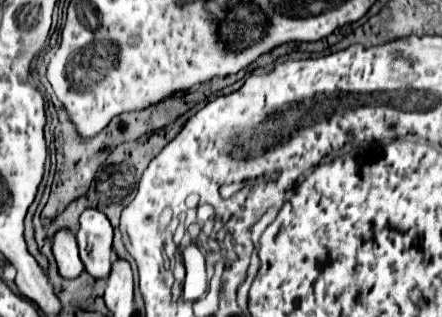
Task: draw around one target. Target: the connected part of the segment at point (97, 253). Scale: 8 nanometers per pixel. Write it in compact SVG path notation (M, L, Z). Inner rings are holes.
M84 209L76 239L86 271L96 279L106 279L112 269L112 225L108 217L98 209Z

